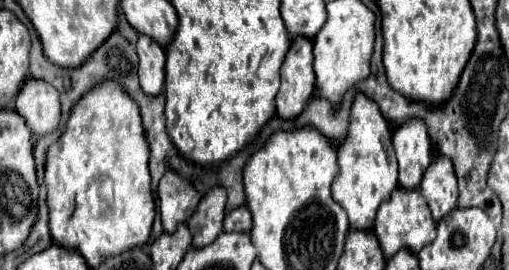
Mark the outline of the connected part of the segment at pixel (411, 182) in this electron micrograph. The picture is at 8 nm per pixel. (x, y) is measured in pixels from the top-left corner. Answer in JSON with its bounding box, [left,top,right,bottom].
[392,121,432,189]

